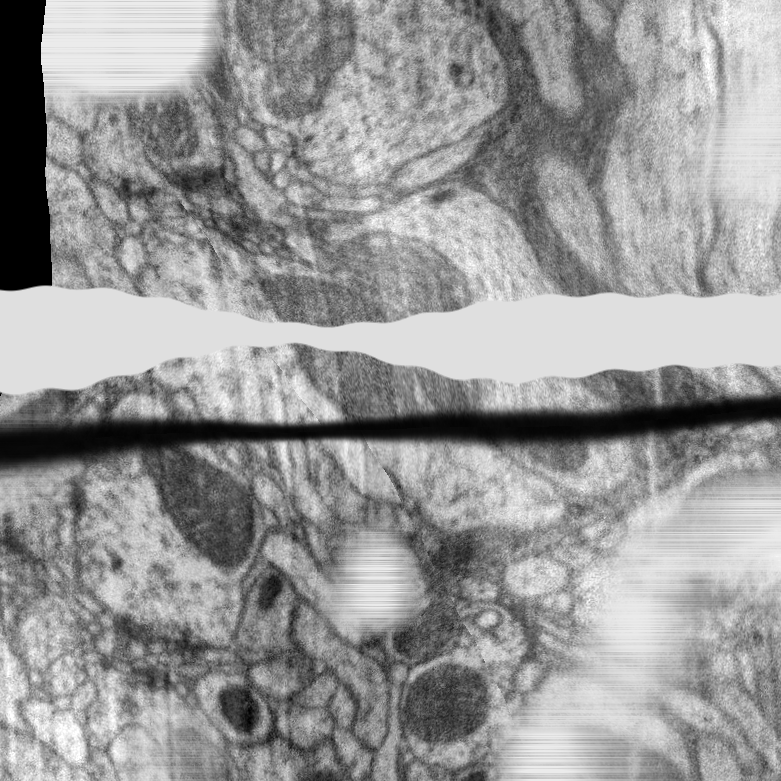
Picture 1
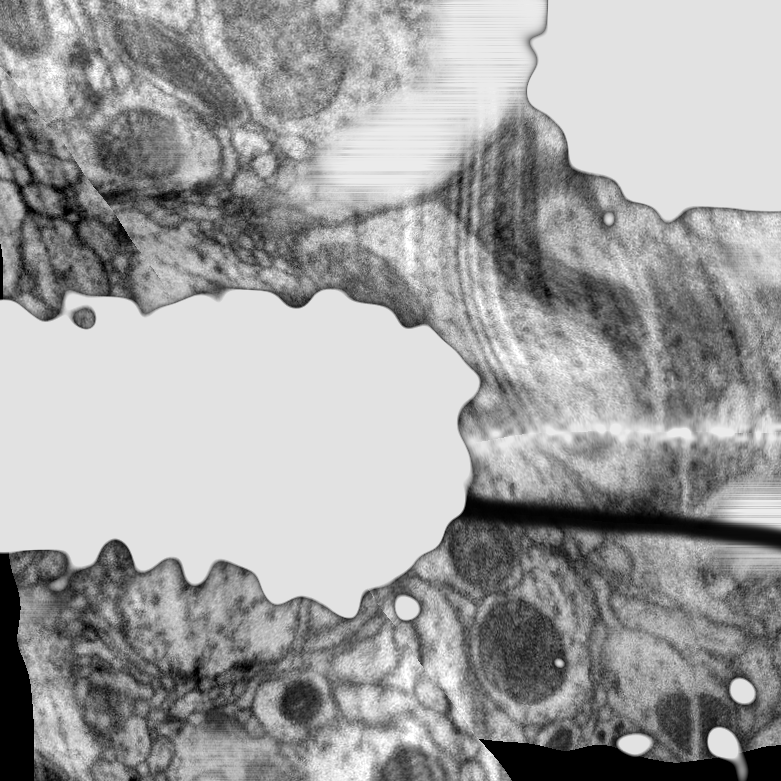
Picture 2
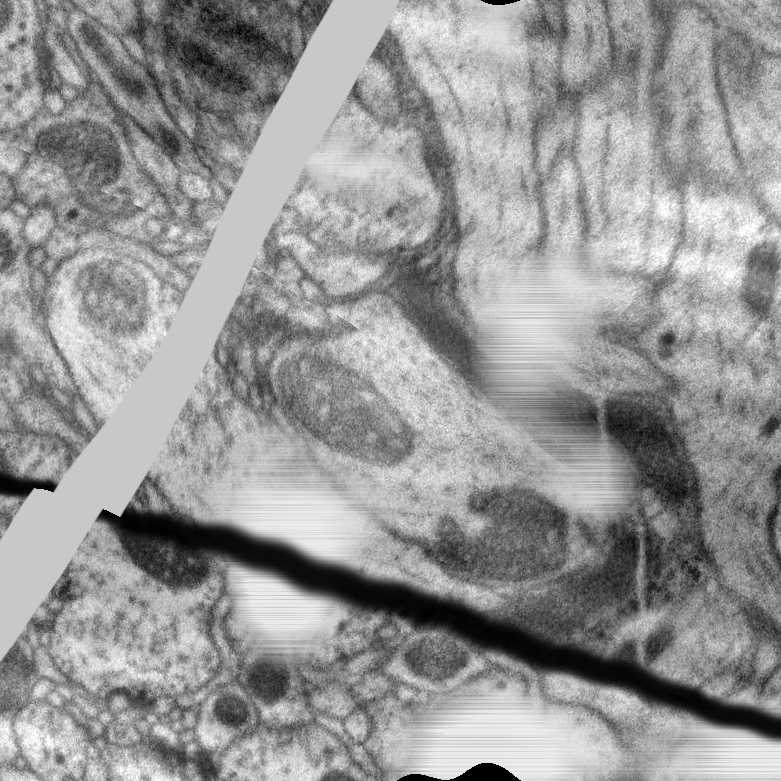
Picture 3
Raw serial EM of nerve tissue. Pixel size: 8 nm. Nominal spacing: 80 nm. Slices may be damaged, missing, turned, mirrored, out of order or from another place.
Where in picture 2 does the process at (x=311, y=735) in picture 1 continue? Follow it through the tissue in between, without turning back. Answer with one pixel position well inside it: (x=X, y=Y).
(x=365, y=704)

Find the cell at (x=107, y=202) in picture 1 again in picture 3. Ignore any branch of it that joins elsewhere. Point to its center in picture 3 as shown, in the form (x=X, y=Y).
(x=41, y=221)

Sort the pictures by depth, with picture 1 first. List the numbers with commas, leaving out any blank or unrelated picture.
1, 2, 3

